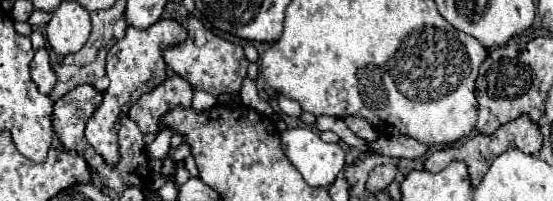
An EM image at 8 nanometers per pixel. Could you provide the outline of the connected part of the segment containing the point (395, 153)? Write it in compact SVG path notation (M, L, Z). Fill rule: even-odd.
M399 135L399 137L383 137L383 139L377 139L373 143L369 143L373 151L381 153L381 155L387 155L387 157L405 157L405 159L415 159L415 157L421 157L429 151L427 145L411 139L411 137L405 137L405 135Z

